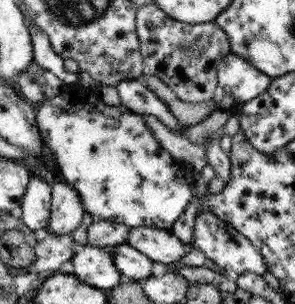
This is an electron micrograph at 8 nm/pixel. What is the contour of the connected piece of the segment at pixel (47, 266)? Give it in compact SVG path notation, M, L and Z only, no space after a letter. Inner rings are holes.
M49 234L33 248L36 260L27 268L28 273L39 275L56 272L74 256L74 241L70 235Z

